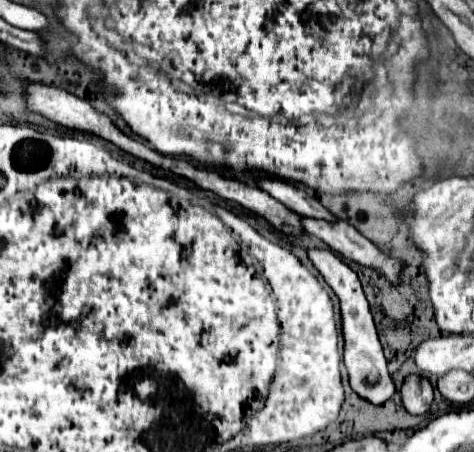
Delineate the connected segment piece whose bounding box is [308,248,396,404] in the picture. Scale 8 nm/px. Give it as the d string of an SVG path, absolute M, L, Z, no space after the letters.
M310 248L308 258L310 258L312 266L322 274L326 284L334 290L334 294L340 302L340 322L342 322L342 336L344 336L344 366L348 370L350 388L360 398L364 398L372 404L384 404L396 392L396 384L388 372L388 364L386 364L382 344L380 344L376 328L374 328L368 300L362 292L356 272L350 266L346 266L342 262L342 258L338 258L336 254L332 254L328 250Z

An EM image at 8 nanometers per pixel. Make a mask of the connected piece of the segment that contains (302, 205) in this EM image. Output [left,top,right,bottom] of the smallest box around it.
[258,180,338,222]

